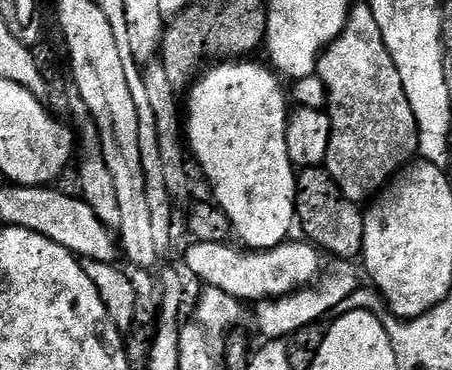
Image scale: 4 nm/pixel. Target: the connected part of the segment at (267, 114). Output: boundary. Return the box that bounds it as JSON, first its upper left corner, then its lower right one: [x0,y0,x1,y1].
[183,62,297,250]

